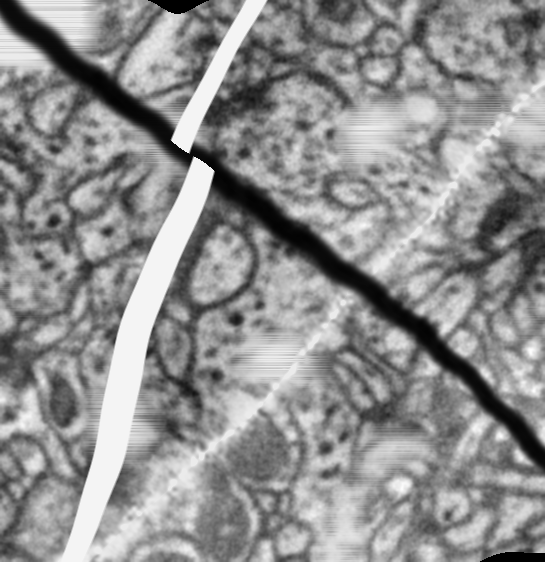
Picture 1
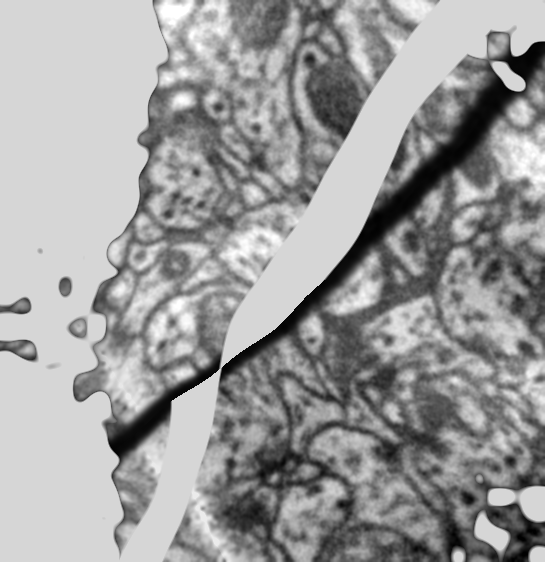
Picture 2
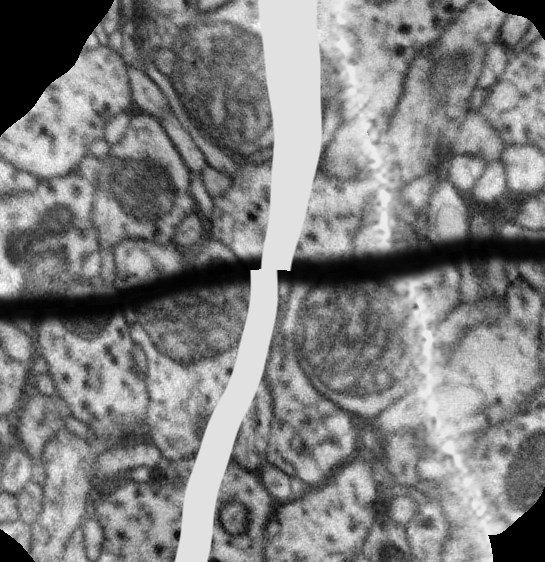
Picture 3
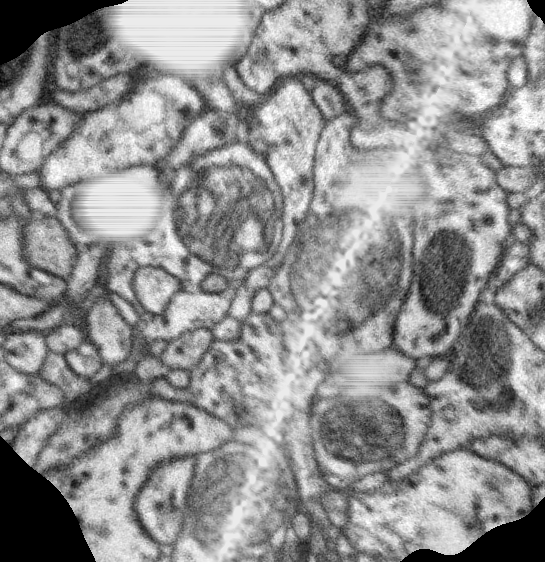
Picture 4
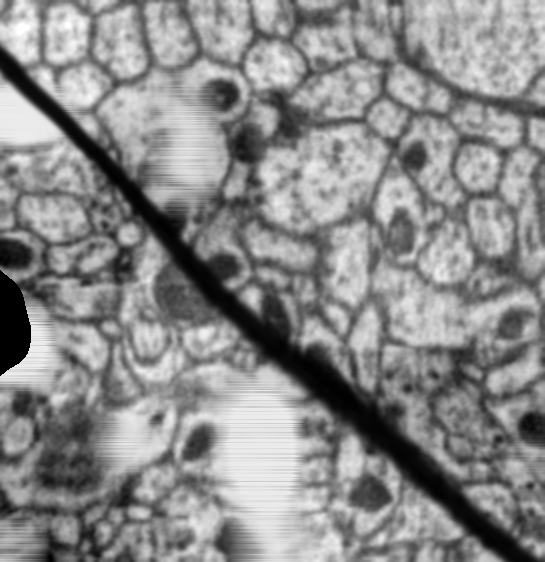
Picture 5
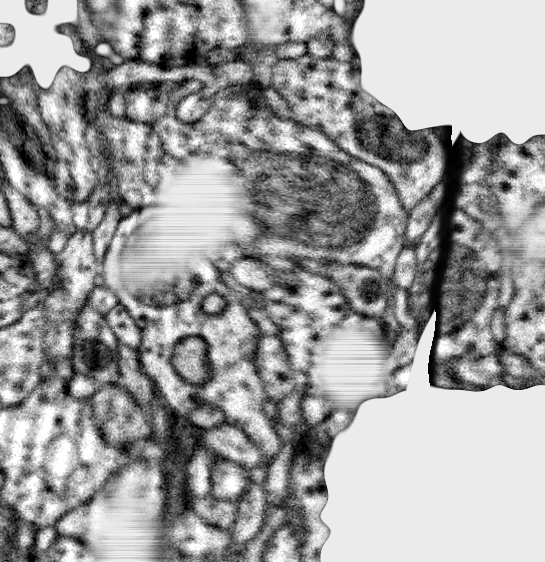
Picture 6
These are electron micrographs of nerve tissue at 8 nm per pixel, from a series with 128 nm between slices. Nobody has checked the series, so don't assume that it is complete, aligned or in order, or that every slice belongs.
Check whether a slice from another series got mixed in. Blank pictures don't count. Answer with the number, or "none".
5

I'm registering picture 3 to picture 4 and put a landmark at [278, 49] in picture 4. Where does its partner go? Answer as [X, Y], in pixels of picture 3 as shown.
[331, 518]

